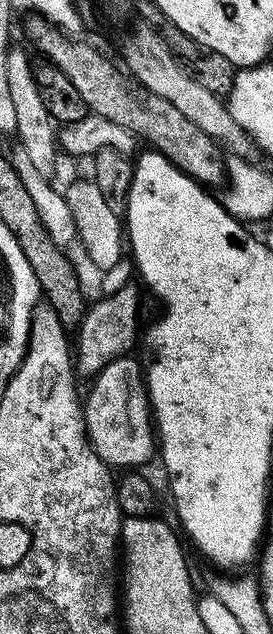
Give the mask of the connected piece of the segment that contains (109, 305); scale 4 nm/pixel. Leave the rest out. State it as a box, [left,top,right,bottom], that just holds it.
[76,282,139,378]

